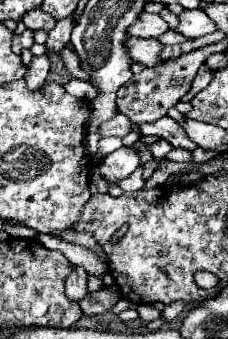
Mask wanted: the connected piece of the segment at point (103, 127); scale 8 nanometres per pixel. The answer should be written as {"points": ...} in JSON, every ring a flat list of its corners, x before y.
{"points":[[116,114,110,122,104,122,100,124,98,128,98,134,104,138,104,136,120,136,124,138,132,130,132,122,126,116,122,114]]}

